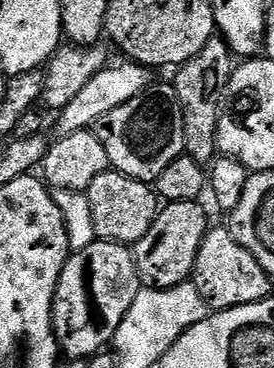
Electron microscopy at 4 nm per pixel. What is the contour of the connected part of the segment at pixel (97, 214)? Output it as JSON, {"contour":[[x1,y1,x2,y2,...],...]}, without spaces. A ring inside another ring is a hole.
{"contour":[[116,170,99,174,99,178,91,182,87,195,91,206,91,222,95,222,98,240,126,246,138,244,147,230,151,230,159,211,159,197,146,181,125,176]]}

